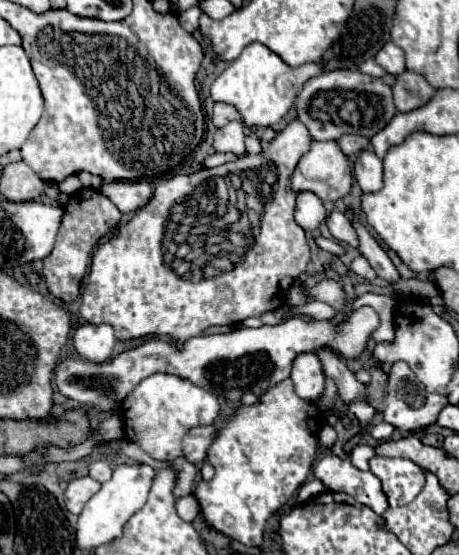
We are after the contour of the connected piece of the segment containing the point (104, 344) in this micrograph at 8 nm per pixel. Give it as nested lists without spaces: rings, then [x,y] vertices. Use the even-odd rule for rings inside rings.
[[[84,324],[74,332],[76,352],[92,362],[104,362],[112,356],[116,336],[110,324]]]

